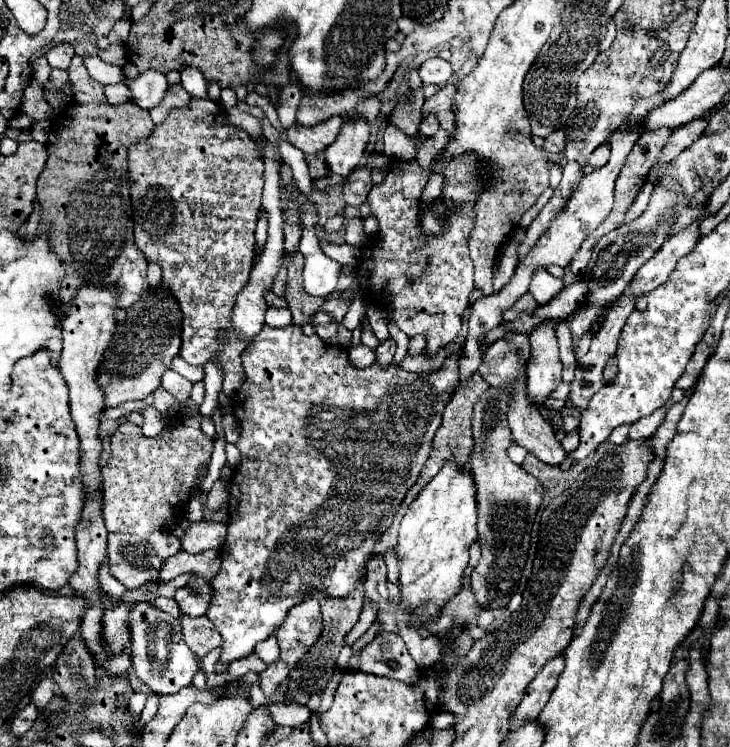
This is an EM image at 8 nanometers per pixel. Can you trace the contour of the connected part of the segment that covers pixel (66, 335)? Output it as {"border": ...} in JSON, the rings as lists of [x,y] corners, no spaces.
{"border":[[[82,286],[68,308],[66,320],[62,322],[64,350],[58,360],[58,368],[70,390],[70,414],[80,438],[78,468],[80,468],[84,498],[92,496],[92,492],[102,490],[102,480],[100,480],[102,440],[98,436],[98,426],[100,426],[100,414],[104,412],[104,392],[96,382],[96,374],[98,374],[100,360],[114,336],[116,320],[112,314],[116,312],[116,302],[118,302],[118,290],[114,286],[108,286],[108,288]]]}

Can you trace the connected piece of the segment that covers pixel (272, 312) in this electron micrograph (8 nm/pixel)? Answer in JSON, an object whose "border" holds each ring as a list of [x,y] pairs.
{"border":[[[268,306],[268,310],[266,310],[266,324],[272,326],[272,328],[284,328],[284,326],[292,324],[290,310],[288,310],[288,308]]]}

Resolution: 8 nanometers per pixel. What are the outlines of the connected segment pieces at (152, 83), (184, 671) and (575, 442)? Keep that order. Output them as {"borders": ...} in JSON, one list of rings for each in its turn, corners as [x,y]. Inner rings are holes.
{"borders":[[[[148,70],[148,72],[140,72],[136,78],[124,78],[124,84],[130,88],[132,92],[132,100],[140,106],[140,108],[154,108],[166,94],[168,90],[168,82],[166,76],[158,70]]],[[[134,604],[128,618],[128,628],[132,630],[132,664],[138,678],[148,684],[152,692],[174,694],[192,682],[200,662],[182,640],[178,618],[170,616],[170,622],[162,622],[152,604]]],[[[577,429],[566,433],[564,440],[562,440],[561,445],[566,450],[567,453],[570,453],[577,449],[580,443],[579,431]]]]}

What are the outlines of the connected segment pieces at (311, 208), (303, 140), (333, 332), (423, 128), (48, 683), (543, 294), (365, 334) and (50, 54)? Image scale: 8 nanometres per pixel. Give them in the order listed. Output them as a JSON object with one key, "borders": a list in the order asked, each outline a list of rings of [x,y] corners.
{"borders":[[[[310,190],[302,192],[306,196],[306,204],[302,206],[302,242],[300,252],[306,260],[304,264],[304,290],[312,296],[326,296],[334,292],[338,274],[342,264],[328,258],[318,244],[316,226],[318,226],[318,210],[310,200]]],[[[332,116],[322,124],[316,126],[300,126],[294,124],[292,128],[288,128],[288,142],[292,146],[296,146],[298,150],[302,150],[304,154],[320,154],[328,148],[328,144],[332,144],[340,132],[342,126],[342,118],[340,116]]],[[[311,316],[309,320],[309,324],[315,329],[316,334],[329,345],[338,344],[337,337],[337,328],[338,325],[336,323],[332,323],[332,325],[318,325],[314,322],[314,316]]],[[[428,114],[426,118],[422,118],[422,124],[420,124],[420,136],[424,136],[424,138],[430,138],[430,136],[434,136],[436,132],[438,132],[438,118],[436,118],[436,114]]],[[[42,678],[36,686],[36,690],[32,692],[32,702],[38,708],[44,708],[50,702],[50,698],[54,696],[54,688],[56,688],[56,684],[54,684],[52,678]]],[[[538,268],[532,276],[530,282],[530,294],[534,296],[534,300],[538,304],[546,304],[548,300],[552,300],[560,290],[564,288],[564,282],[560,278],[550,276],[544,268]]],[[[366,316],[363,318],[362,323],[362,344],[375,350],[380,343],[373,333],[368,318]]],[[[56,44],[46,52],[48,64],[58,70],[68,70],[72,56],[74,56],[74,48],[70,44]]]]}

